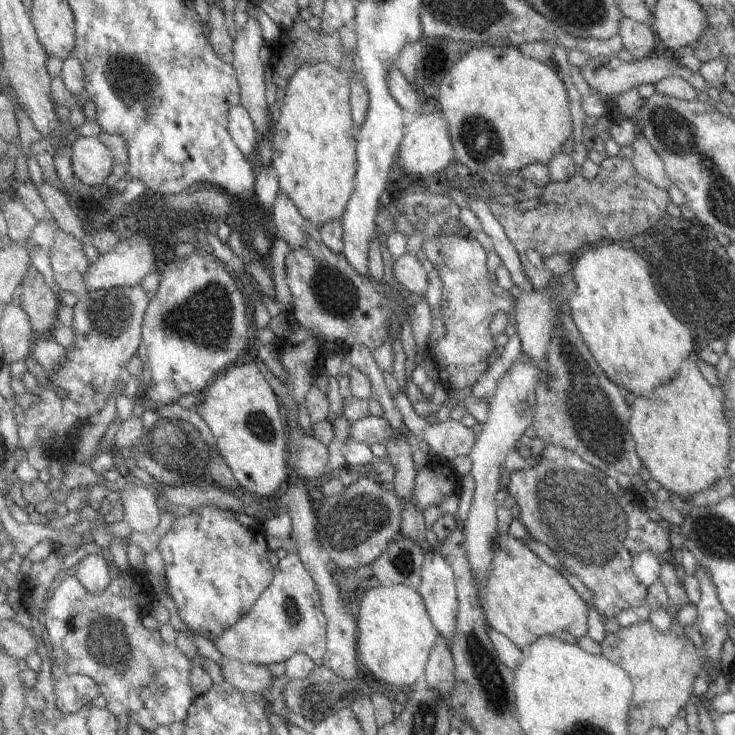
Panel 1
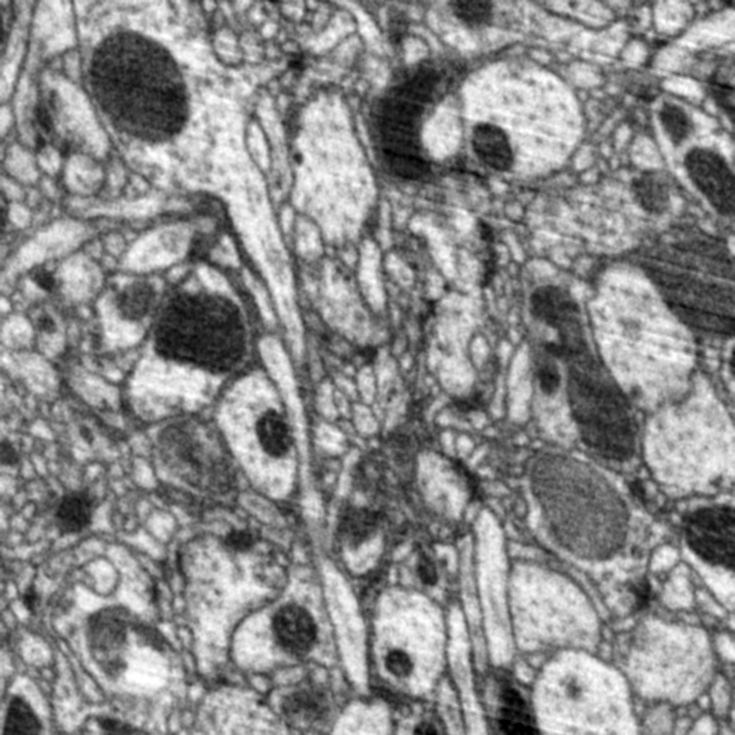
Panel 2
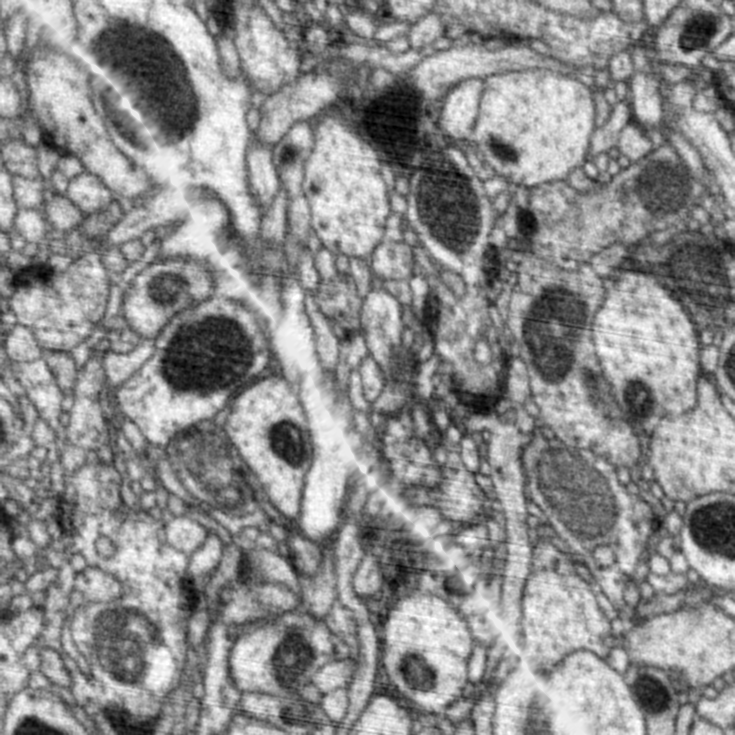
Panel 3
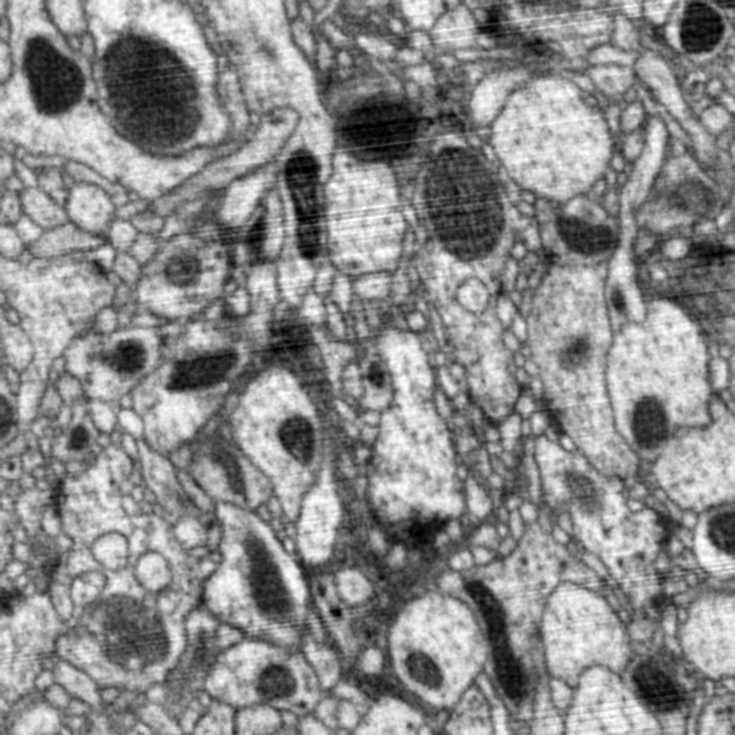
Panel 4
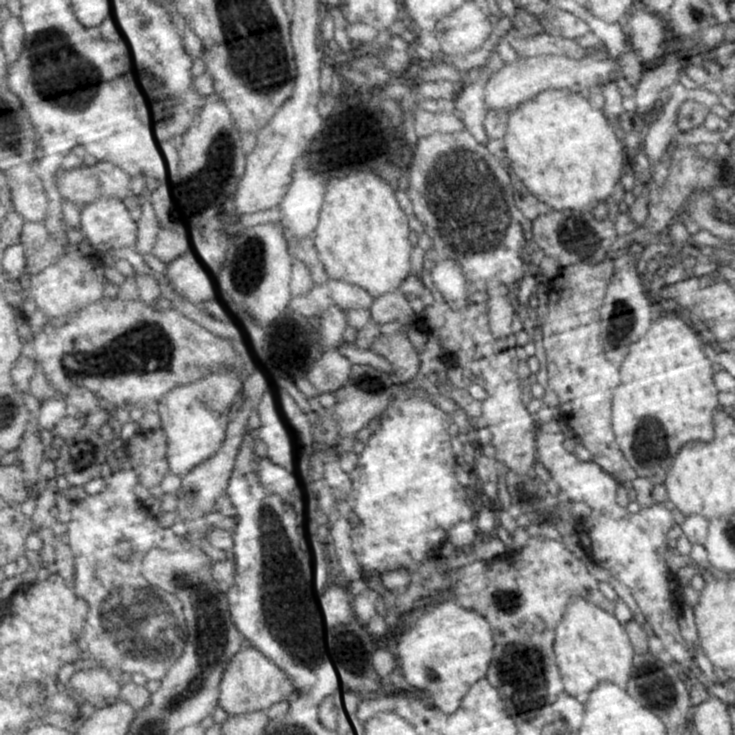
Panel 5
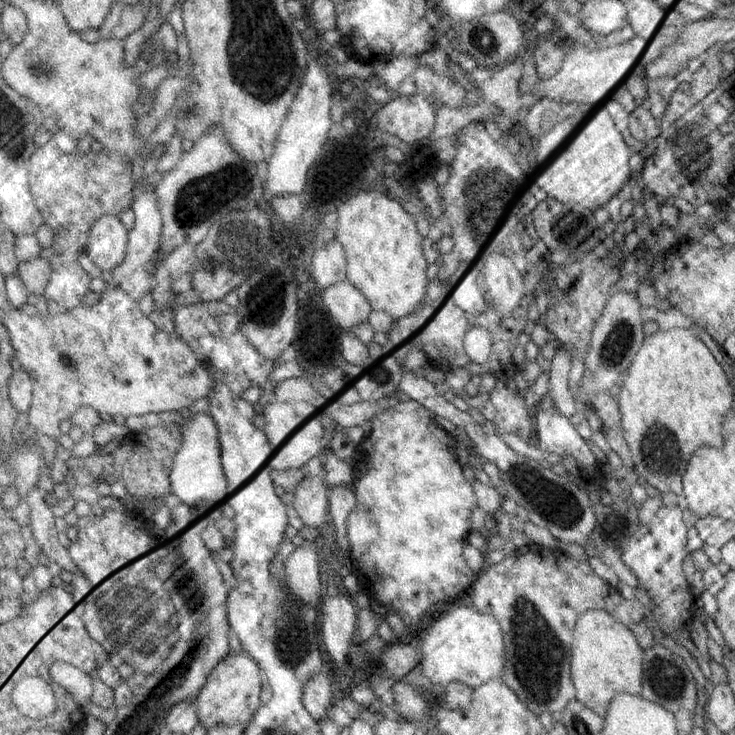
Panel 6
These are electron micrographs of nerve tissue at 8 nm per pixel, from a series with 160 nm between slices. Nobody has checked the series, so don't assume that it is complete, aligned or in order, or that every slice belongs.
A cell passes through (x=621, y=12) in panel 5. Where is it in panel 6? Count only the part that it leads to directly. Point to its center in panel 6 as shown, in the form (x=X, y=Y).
(x=606, y=16)

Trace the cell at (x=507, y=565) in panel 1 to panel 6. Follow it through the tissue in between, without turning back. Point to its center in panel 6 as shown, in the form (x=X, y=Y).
(x=606, y=662)

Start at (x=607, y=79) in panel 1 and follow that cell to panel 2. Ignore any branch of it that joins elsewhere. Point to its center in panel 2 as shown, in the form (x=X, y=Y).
(x=584, y=75)

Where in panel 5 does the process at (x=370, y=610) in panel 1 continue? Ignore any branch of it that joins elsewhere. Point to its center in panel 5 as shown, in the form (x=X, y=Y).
(x=450, y=649)

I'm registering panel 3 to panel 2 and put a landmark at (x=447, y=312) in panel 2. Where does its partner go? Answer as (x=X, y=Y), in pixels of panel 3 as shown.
(x=443, y=307)

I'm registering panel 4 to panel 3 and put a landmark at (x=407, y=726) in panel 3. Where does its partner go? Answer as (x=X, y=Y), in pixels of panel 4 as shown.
(x=403, y=721)

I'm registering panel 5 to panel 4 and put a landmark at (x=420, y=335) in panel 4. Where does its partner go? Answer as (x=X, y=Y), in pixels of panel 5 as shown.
(x=415, y=336)

